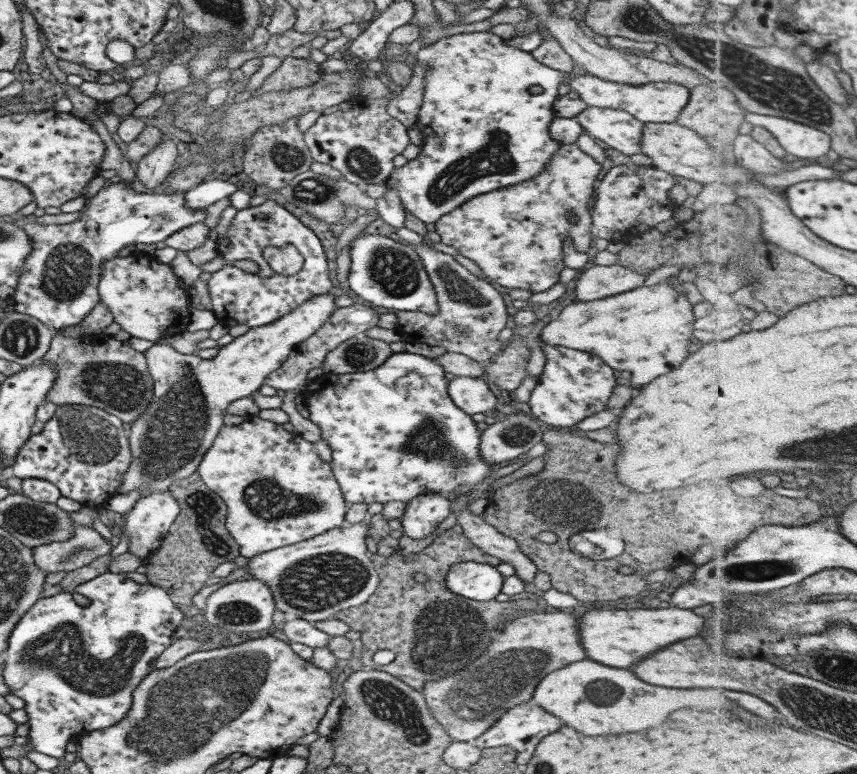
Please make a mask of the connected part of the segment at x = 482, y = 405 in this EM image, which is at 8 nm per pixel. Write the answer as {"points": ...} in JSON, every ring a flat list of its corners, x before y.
{"points":[[456,377,449,381,448,392,453,403,466,414,484,413,496,406,496,395,480,377]]}

